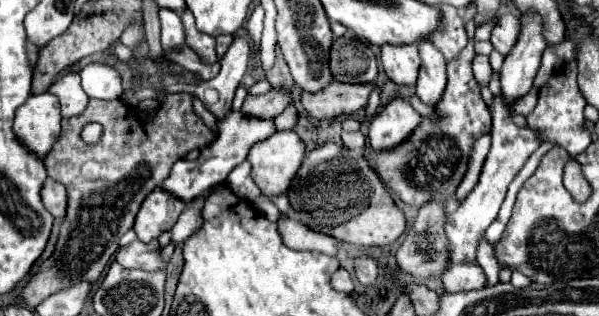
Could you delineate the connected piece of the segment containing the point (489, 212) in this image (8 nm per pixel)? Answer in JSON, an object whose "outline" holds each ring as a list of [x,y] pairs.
{"outline":[[[493,74],[489,88],[495,94],[495,102],[493,102],[493,110],[491,110],[491,114],[493,114],[493,128],[491,128],[493,144],[491,144],[491,150],[489,150],[489,156],[485,160],[485,166],[483,166],[483,172],[481,172],[481,178],[479,178],[477,186],[461,202],[461,206],[455,210],[455,214],[447,216],[445,232],[447,232],[447,238],[449,238],[451,264],[475,260],[477,240],[487,230],[487,226],[497,218],[497,212],[499,212],[501,202],[503,202],[505,192],[507,192],[507,186],[511,184],[515,174],[521,170],[525,160],[541,146],[541,136],[537,134],[537,130],[517,128],[511,122],[511,118],[505,110],[505,104],[501,102],[501,92],[499,92],[499,86],[497,86],[497,74]]]}

